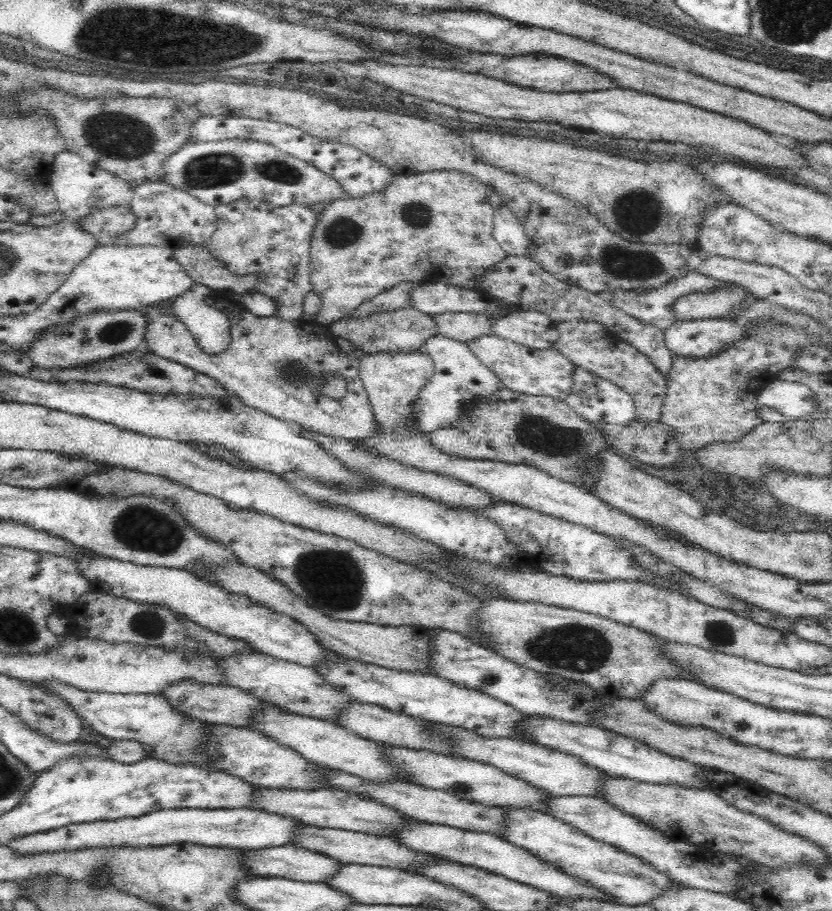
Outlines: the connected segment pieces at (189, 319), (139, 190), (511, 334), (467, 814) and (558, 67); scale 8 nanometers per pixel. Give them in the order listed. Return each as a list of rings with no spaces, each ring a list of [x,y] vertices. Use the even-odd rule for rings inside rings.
[[[192,283],[186,292],[172,299],[172,304],[168,306],[168,313],[172,313],[172,317],[176,317],[182,322],[186,329],[190,331],[192,338],[198,342],[200,351],[208,355],[217,355],[224,352],[231,344],[231,327],[229,318],[220,310],[210,307],[206,302],[210,296],[218,293],[215,289],[208,288],[203,284]]]
[[[162,181],[147,182],[134,188],[131,202],[134,226],[120,234],[112,245],[126,247],[157,246],[162,248],[186,248],[206,246],[216,230],[214,207],[195,196]]]
[[[538,311],[512,312],[492,318],[490,329],[492,335],[538,350],[552,348],[558,340],[556,324]]]
[[[344,771],[332,773],[329,782],[331,782],[331,786],[334,788],[341,788],[342,790],[353,792],[353,794],[369,796],[376,802],[385,804],[396,810],[396,812],[401,812],[404,816],[415,818],[419,822],[446,825],[463,831],[488,833],[505,838],[505,830],[507,829],[507,812],[505,812],[505,807],[484,806],[477,802],[470,802],[465,798],[458,798],[446,791],[410,785],[410,783],[402,783],[402,781],[370,783]]]
[[[459,51],[459,57],[442,62],[440,67],[454,68],[459,71],[482,73],[488,78],[496,78],[505,83],[515,84],[524,88],[532,88],[542,92],[593,92],[610,89],[613,82],[592,68],[574,61],[550,55],[524,55],[505,57],[502,55],[472,55]]]

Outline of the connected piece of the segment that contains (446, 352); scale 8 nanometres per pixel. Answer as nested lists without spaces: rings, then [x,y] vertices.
[[[438,333],[424,340],[422,350],[433,358],[435,371],[426,386],[419,390],[418,398],[412,406],[410,427],[418,433],[427,434],[448,427],[448,424],[452,424],[459,417],[460,411],[467,403],[472,404],[476,400],[476,396],[494,394],[501,387],[498,377],[480,363],[464,342],[452,340]]]

